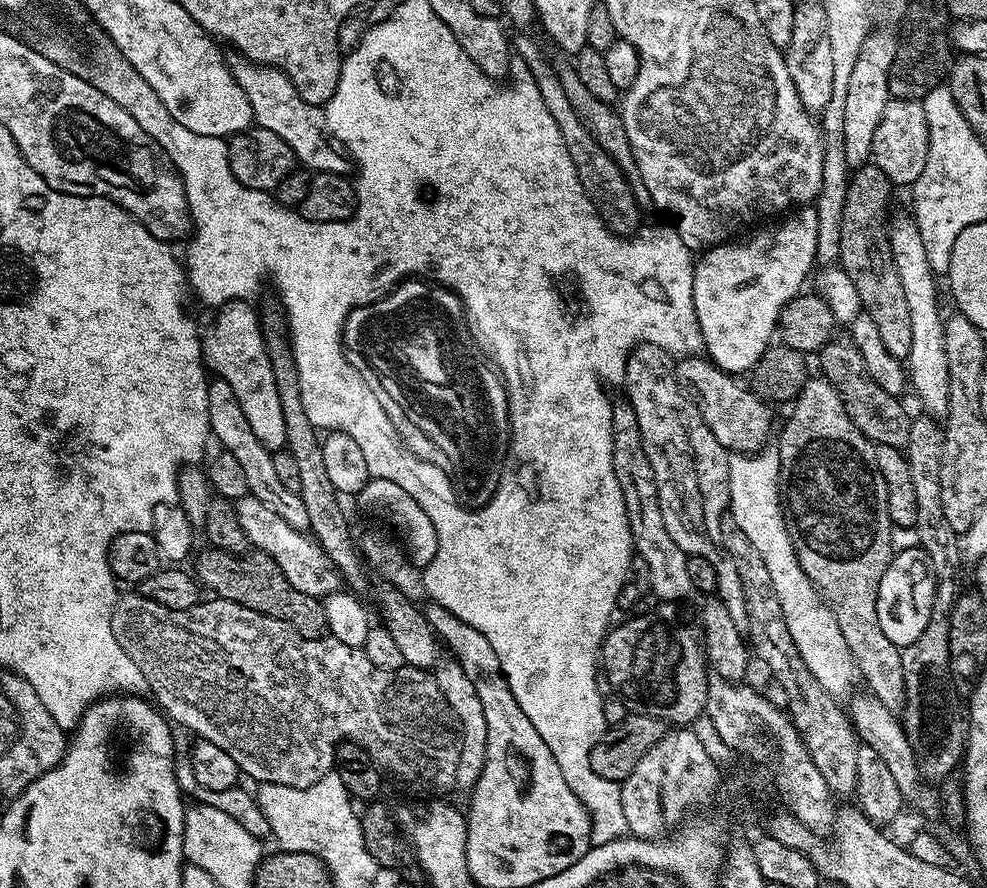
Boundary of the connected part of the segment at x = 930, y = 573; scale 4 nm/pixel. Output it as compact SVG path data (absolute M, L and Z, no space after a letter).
M917 547L904 549L893 555L878 586L878 606L882 630L896 648L902 650L910 646L910 642L914 642L922 635L922 630L926 630L926 626L932 621L931 608L934 606L935 593L936 575L930 554Z

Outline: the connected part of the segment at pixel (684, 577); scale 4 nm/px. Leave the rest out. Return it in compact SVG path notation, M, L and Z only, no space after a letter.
M624 398L612 400L612 461L614 462L614 474L618 478L618 488L622 490L630 518L632 547L635 555L640 556L642 562L646 562L651 592L660 602L684 602L684 599L690 594L693 595L694 592L690 582L690 573L686 570L689 555L681 550L678 542L674 542L674 538L670 538L670 530L666 530L666 521L662 518L662 510L658 502L658 486L654 482L654 466L650 466L650 458L642 446L642 430L638 430L638 418L634 414L632 405Z

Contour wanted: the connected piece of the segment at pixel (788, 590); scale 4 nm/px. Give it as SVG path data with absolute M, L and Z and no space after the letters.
M766 452L744 457L733 455L729 459L728 466L730 519L736 531L742 533L749 546L758 554L758 558L766 562L766 570L770 574L770 586L774 586L774 594L778 594L778 606L782 606L782 618L786 618L786 630L790 630L790 638L794 638L794 646L798 648L802 662L806 662L810 674L818 678L818 682L827 692L841 694L840 692L846 691L852 683L857 683L856 663L850 654L850 646L846 646L846 638L842 638L842 630L838 630L838 618L834 618L830 606L824 603L824 597L820 595L814 582L810 582L810 578L800 565L798 554L788 533L788 524L785 522L779 482L780 460L777 455L772 454L769 457Z

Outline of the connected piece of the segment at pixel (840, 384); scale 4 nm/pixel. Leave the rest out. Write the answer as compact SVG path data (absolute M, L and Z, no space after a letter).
M833 339L826 347L821 348L818 353L820 359L819 375L825 380L829 380L838 390L854 426L866 434L866 438L873 444L885 444L903 449L910 438L910 426L913 417L908 416L906 409L900 405L901 401L897 397L886 394L874 378L870 378L870 370L866 370L866 362L862 362L862 354L847 339Z

